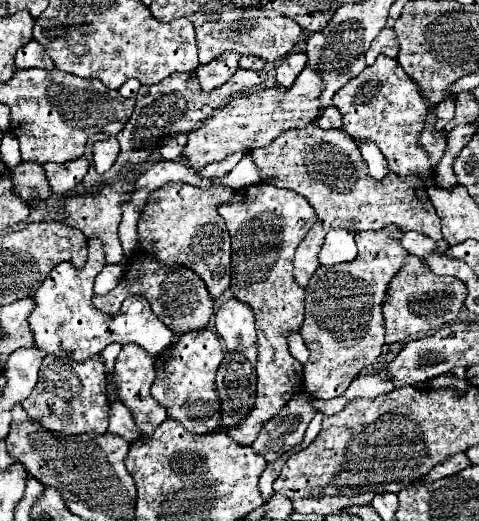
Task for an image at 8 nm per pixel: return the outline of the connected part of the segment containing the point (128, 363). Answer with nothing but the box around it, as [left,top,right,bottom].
[111,344,167,436]

